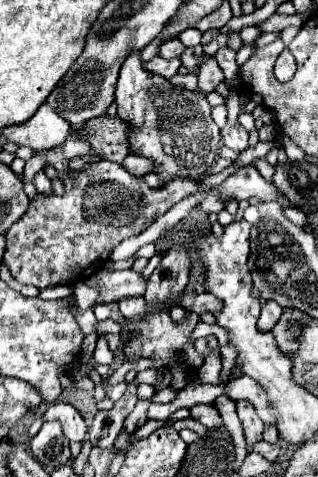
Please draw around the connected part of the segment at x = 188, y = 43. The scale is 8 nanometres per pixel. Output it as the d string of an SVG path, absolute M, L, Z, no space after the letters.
M187 29L185 33L179 35L181 43L185 47L195 47L195 45L201 45L201 31L199 29Z

